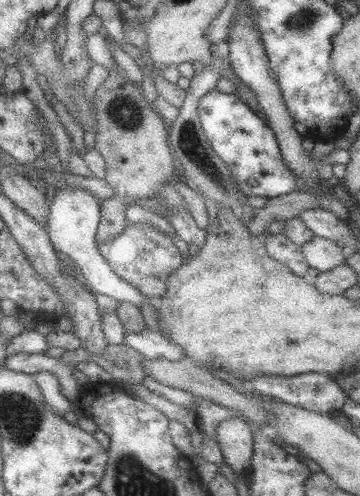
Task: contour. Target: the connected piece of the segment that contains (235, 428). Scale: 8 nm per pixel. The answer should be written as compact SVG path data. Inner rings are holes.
M238 418L218 425L216 437L223 460L234 472L245 473L251 466L255 443L253 431L254 427Z

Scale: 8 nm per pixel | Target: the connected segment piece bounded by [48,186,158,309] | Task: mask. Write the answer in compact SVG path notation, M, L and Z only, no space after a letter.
M66 186L59 188L56 199L52 203L52 214L48 222L51 232L51 240L59 253L69 256L82 269L86 279L87 289L92 292L112 297L118 302L130 302L140 309L144 304L157 305L157 300L142 295L134 286L122 281L109 266L104 256L97 247L97 228L101 219L101 200L92 192L88 192L79 186Z

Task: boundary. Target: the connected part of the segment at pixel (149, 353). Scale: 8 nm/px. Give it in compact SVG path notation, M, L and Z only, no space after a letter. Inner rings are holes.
M146 328L146 330L140 332L126 331L123 337L124 345L136 349L145 358L171 361L184 360L186 358L177 343L170 342L170 339L162 332Z

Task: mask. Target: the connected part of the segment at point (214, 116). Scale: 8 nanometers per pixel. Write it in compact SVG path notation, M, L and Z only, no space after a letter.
M214 88L200 99L198 112L204 134L214 152L230 167L239 190L247 198L267 196L269 199L298 190L297 177L286 168L279 142L266 119L254 112L238 95Z

